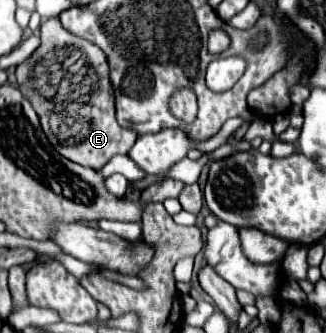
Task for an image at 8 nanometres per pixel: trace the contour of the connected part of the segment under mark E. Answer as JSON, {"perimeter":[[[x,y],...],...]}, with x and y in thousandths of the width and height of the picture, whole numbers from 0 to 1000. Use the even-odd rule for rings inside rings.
{"perimeter":[[[178,54],[141,60],[123,96],[123,144],[49,204],[61,276],[92,300],[153,432],[196,474],[307,511],[344,468],[393,462],[417,426],[417,396],[380,390],[356,366],[325,168],[294,132],[202,96]],[[166,342],[196,348],[178,378],[153,360]]]}

